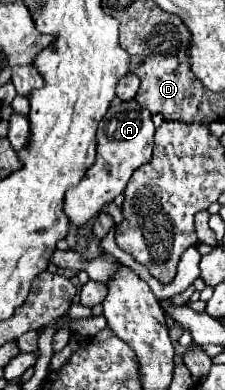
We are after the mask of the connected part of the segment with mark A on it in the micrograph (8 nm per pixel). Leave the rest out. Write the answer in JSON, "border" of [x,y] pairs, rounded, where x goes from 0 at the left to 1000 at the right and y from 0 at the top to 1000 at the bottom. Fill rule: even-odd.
{"border":[[[547,259],[529,274],[484,274],[484,285],[440,310],[422,418],[387,433],[360,469],[289,495],[280,546],[333,582],[360,582],[387,567],[422,562],[467,526],[502,521],[511,505],[556,490],[556,474],[591,438],[671,413],[680,346],[689,321],[671,310],[671,290],[618,274],[600,259]]]}

